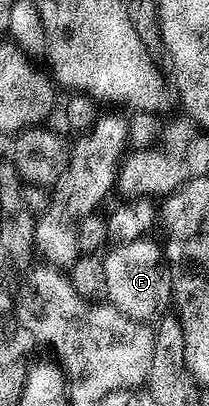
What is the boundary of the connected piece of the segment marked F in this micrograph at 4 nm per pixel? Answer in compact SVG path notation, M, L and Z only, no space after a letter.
M146 236L129 241L118 241L109 255L104 255L106 280L104 293L109 294L108 301L121 314L135 319L137 322L152 323L153 317L164 308L173 294L173 274L165 263L165 254L157 242L152 242L152 237Z

